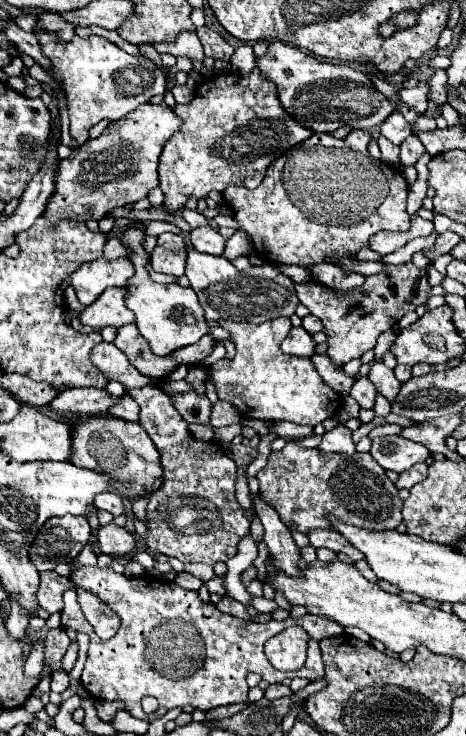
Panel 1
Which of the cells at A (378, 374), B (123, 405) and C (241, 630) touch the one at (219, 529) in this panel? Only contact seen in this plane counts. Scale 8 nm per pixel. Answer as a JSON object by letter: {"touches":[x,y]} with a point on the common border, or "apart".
{"A":"apart","B":{"touches":[136,403]},"C":"apart"}

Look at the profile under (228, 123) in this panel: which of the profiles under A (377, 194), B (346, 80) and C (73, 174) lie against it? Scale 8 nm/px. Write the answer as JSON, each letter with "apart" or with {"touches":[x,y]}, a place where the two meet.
{"A":{"touches":[267,167]},"B":{"touches":[279,102]},"C":{"touches":[166,142]}}

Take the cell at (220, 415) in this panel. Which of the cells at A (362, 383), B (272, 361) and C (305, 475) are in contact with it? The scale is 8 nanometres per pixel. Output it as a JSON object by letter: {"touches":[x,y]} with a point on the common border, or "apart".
{"A":"apart","B":{"touches":[232,405]},"C":"apart"}

